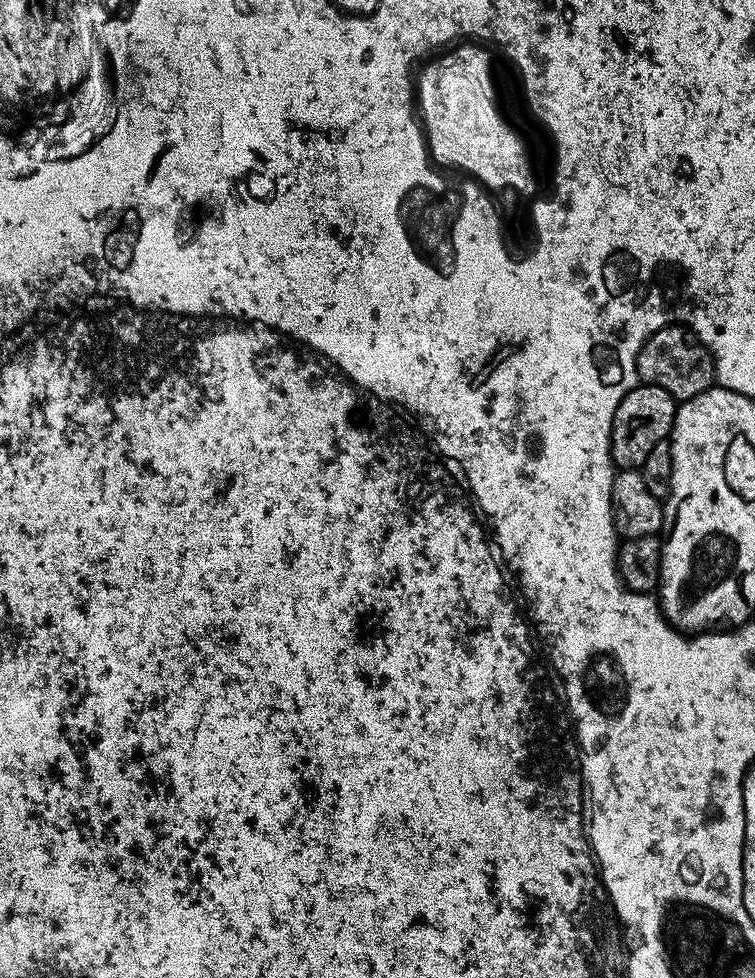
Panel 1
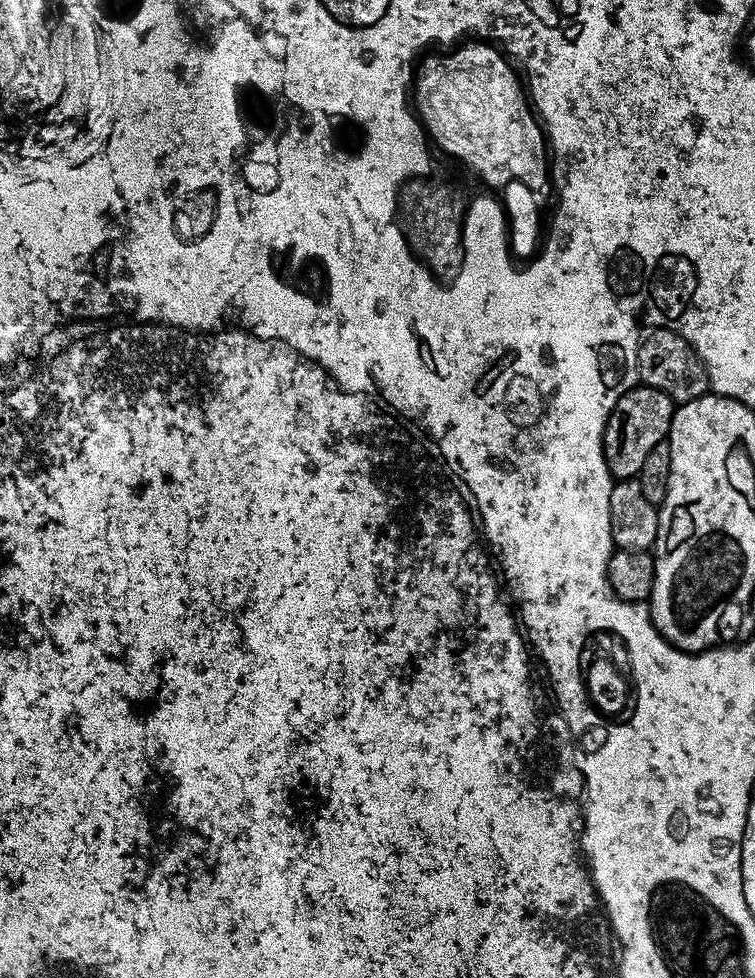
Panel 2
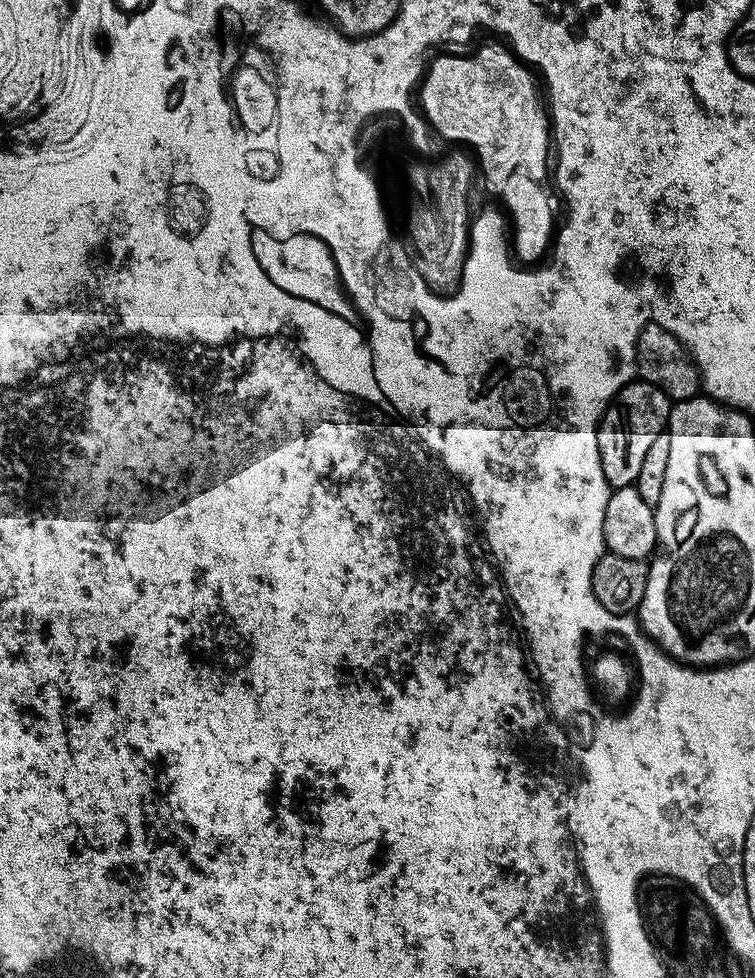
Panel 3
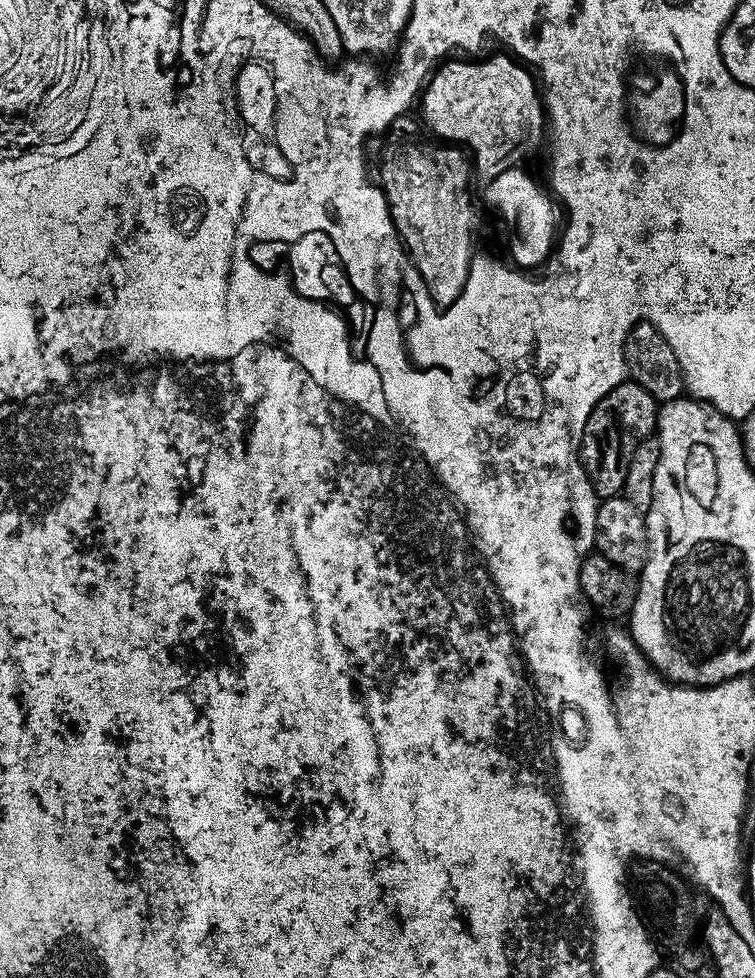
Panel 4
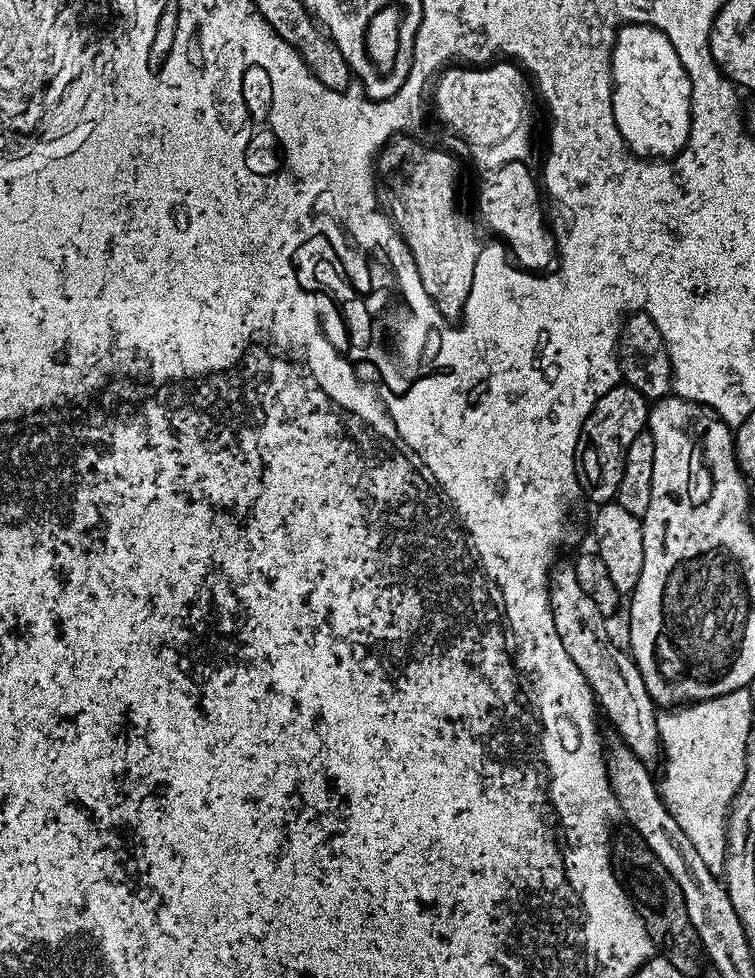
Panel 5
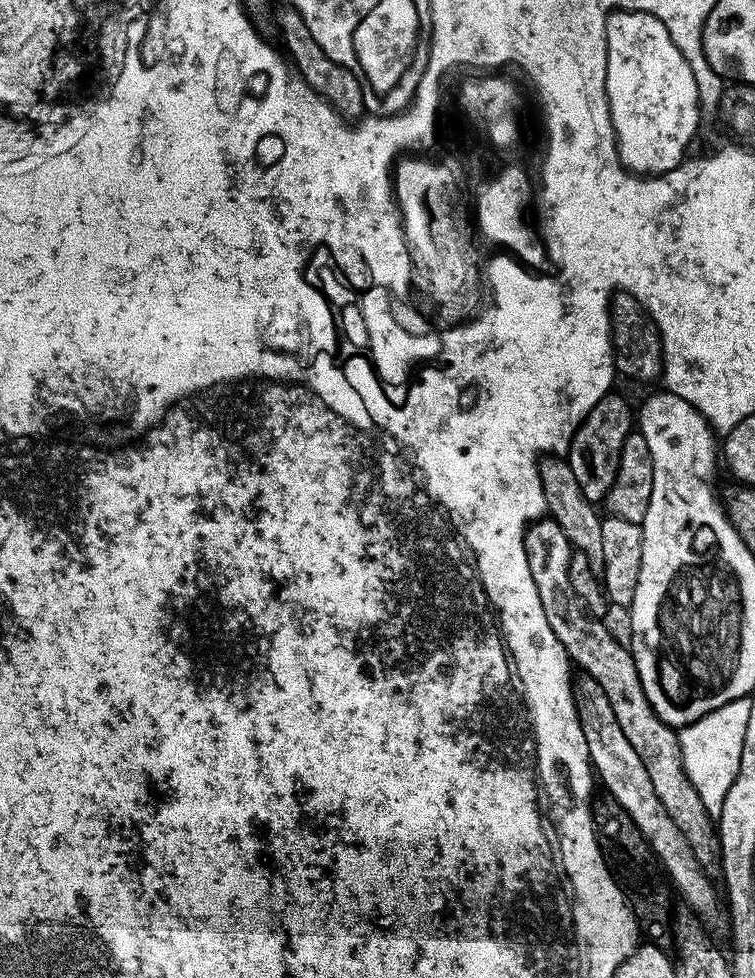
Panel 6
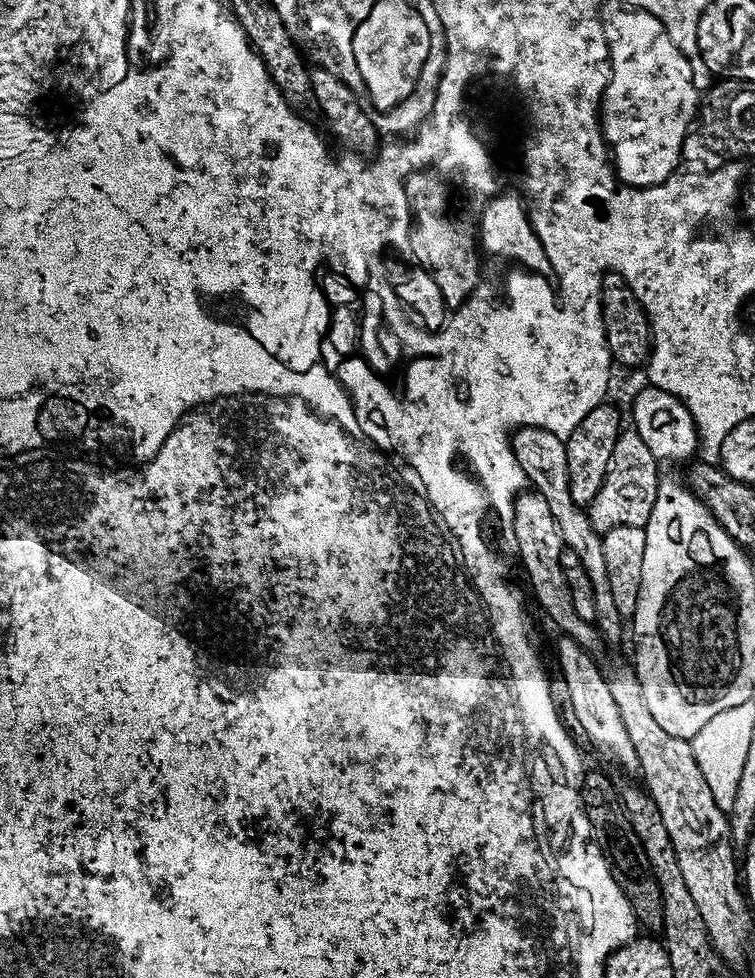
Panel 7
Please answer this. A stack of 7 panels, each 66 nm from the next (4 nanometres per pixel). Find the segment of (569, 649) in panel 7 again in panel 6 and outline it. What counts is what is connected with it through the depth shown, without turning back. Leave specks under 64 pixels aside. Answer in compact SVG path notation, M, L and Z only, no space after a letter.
M583 674L577 675L574 680L574 695L576 698L576 713L580 719L582 734L586 734L588 757L592 760L595 775L604 783L603 791L615 798L630 814L634 826L646 838L652 847L652 853L663 871L667 874L672 886L678 891L688 904L687 907L700 919L701 924L709 933L725 931L726 908L722 903L721 893L712 886L708 878L705 865L698 862L690 842L686 842L686 834L678 830L674 818L662 806L658 794L654 794L654 785L650 782L650 774L646 774L646 766L642 766L642 758L634 746L622 734L622 726L618 726L618 718L614 718L614 709L610 706L610 698L606 698L606 690L594 682L594 678Z

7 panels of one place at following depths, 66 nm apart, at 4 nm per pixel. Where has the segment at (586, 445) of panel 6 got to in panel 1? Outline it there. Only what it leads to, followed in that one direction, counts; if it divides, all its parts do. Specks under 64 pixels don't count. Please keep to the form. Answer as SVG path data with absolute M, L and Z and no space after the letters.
M643 382L637 383L620 400L618 410L612 423L612 462L617 469L643 469L650 450L658 446L658 442L668 440L672 434L672 423L676 417L678 402L662 386L654 386Z

